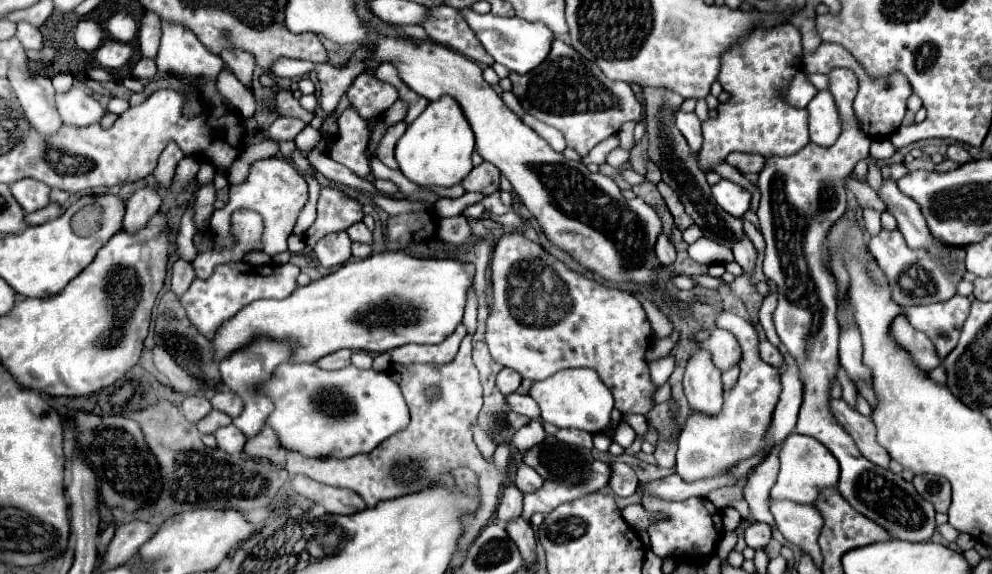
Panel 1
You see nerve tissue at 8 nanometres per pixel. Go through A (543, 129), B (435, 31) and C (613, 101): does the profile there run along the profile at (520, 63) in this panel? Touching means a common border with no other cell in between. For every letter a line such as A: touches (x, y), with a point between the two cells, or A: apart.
A: apart
B: touches (476, 36)
C: touches (544, 59)

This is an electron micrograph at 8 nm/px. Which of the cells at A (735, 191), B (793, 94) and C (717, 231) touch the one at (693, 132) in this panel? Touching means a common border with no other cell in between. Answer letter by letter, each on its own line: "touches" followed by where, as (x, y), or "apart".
A: apart
B: apart
C: touches (682, 133)

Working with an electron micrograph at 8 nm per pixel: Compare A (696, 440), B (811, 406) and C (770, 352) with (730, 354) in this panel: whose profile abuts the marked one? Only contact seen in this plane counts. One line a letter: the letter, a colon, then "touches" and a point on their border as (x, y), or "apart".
A: touches (735, 339)
B: apart
C: apart

